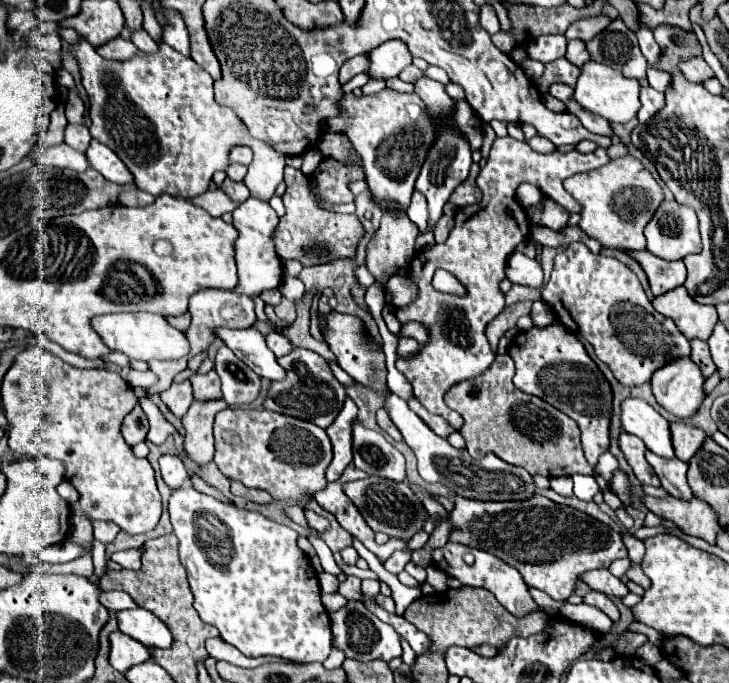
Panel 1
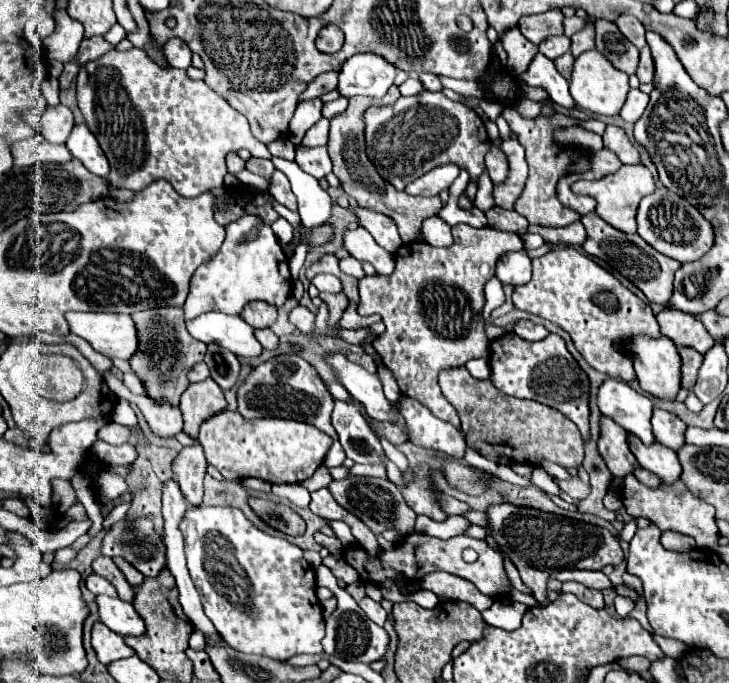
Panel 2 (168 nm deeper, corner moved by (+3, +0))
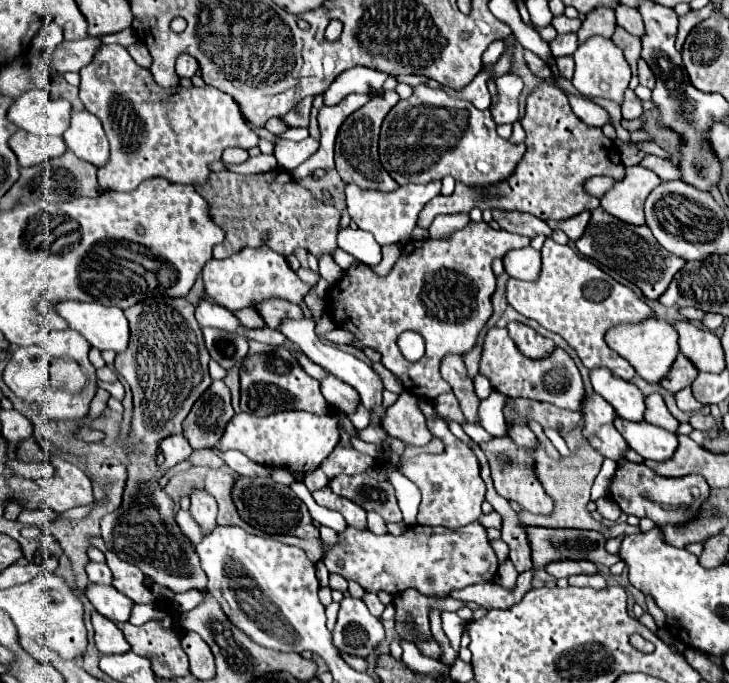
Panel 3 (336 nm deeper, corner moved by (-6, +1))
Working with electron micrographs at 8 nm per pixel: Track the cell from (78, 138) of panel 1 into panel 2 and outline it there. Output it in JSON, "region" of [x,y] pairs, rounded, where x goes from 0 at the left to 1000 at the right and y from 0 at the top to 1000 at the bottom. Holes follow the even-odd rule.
{"region":[[[85,151],[77,157],[63,154],[60,165],[38,160],[30,165],[30,171],[36,174],[36,180],[49,186],[49,192],[69,209],[91,209],[99,186],[102,186],[99,163],[93,157],[88,157]]]}

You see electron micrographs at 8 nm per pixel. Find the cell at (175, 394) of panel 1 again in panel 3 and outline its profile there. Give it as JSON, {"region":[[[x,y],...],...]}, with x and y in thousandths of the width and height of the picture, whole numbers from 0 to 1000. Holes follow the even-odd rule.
{"region":[[[246,633],[246,635],[235,635],[235,638],[224,641],[221,659],[226,665],[226,682],[235,685],[235,682],[251,676],[262,665],[265,656],[257,650],[257,641],[251,638],[251,633]]]}

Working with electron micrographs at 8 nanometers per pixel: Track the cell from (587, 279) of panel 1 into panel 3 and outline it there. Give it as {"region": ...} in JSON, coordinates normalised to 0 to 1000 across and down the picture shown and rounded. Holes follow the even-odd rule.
{"region":[[[750,348],[742,363],[742,375],[745,395],[737,413],[695,413],[698,445],[712,460],[731,466],[750,483],[772,492],[791,512],[794,524],[808,542],[833,539],[849,553],[866,556],[871,551],[871,542],[857,524],[852,524],[833,507],[830,489],[846,474],[877,474],[888,466],[898,466],[898,457],[888,448],[885,439],[874,436],[874,430],[866,422],[844,413],[835,401],[819,392],[819,387],[797,375],[783,360],[767,360],[756,348]]]}

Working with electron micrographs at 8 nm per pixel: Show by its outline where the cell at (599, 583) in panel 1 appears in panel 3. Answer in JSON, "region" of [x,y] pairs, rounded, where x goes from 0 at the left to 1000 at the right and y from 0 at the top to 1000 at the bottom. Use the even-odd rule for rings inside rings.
{"region":[[[756,823],[748,835],[761,846],[781,846],[786,840],[819,840],[819,829],[811,823]]]}

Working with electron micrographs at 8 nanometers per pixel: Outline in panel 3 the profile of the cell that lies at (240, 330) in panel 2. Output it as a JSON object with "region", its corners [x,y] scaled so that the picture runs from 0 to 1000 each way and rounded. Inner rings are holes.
{"region":[[[289,439],[273,442],[273,448],[267,451],[267,466],[276,480],[298,480],[298,483],[309,483],[309,486],[333,483],[331,469],[317,454],[295,448],[295,442],[289,442]]]}

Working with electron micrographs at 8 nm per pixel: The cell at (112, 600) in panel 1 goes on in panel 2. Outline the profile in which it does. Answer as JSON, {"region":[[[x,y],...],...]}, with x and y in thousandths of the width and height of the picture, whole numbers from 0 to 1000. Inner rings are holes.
{"region":[[[126,839],[126,842],[118,845],[118,859],[121,859],[129,871],[143,868],[143,871],[151,871],[151,874],[162,874],[156,857],[154,857],[148,848],[143,848],[140,842],[132,842],[132,839]]]}

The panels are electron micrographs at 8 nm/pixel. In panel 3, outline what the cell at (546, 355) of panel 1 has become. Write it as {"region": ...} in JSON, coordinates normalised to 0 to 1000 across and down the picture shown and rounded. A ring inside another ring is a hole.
{"region":[[[674,480],[665,504],[663,504],[663,521],[660,521],[660,536],[657,545],[663,545],[676,568],[687,574],[690,580],[698,583],[726,583],[726,586],[739,586],[739,589],[753,589],[767,597],[781,597],[789,603],[797,603],[800,586],[802,586],[802,565],[800,553],[786,530],[786,524],[767,507],[756,515],[756,521],[731,527],[720,521],[709,504],[701,498],[698,486],[693,480]]]}

